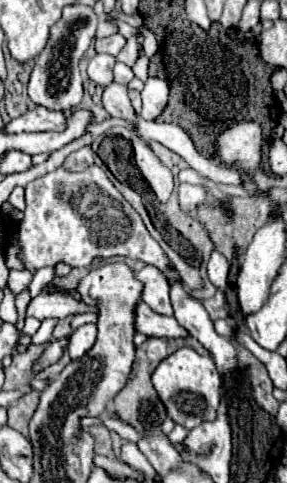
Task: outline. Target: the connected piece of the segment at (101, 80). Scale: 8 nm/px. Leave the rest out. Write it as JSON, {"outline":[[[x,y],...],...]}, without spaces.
{"outline":[[[94,55],[88,63],[88,77],[102,87],[110,85],[114,63],[116,63],[116,57],[112,55]]]}

